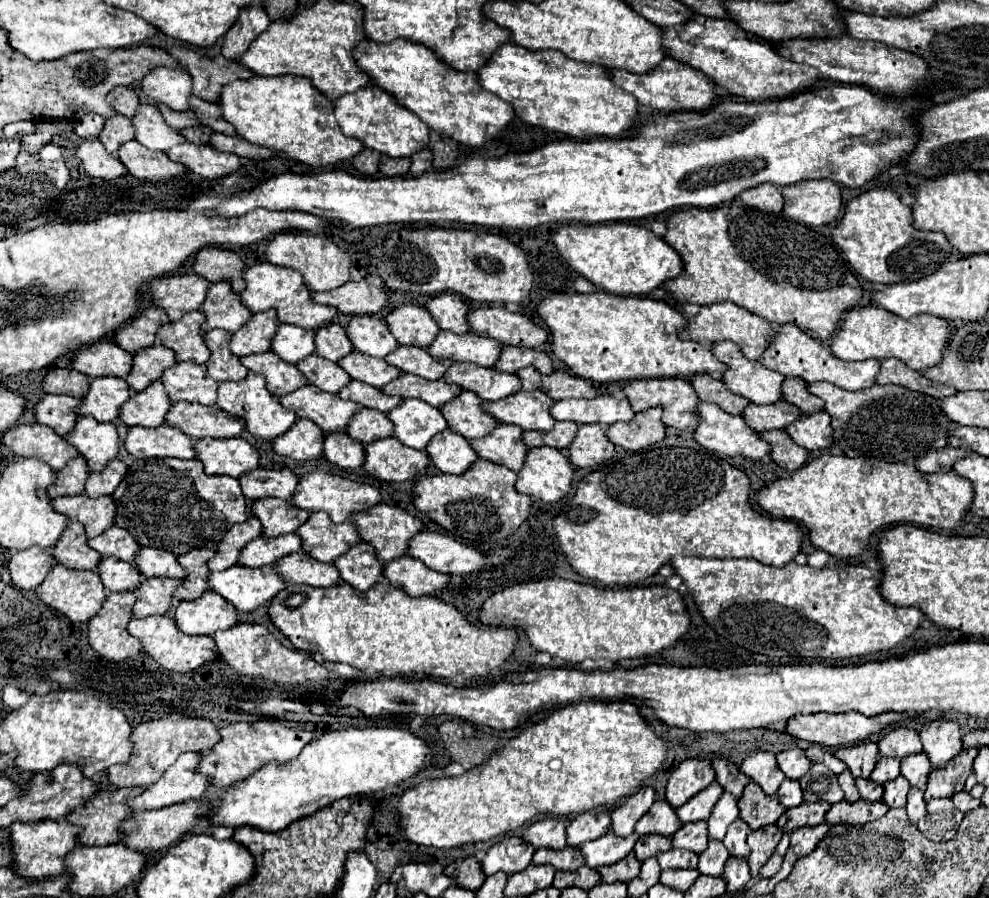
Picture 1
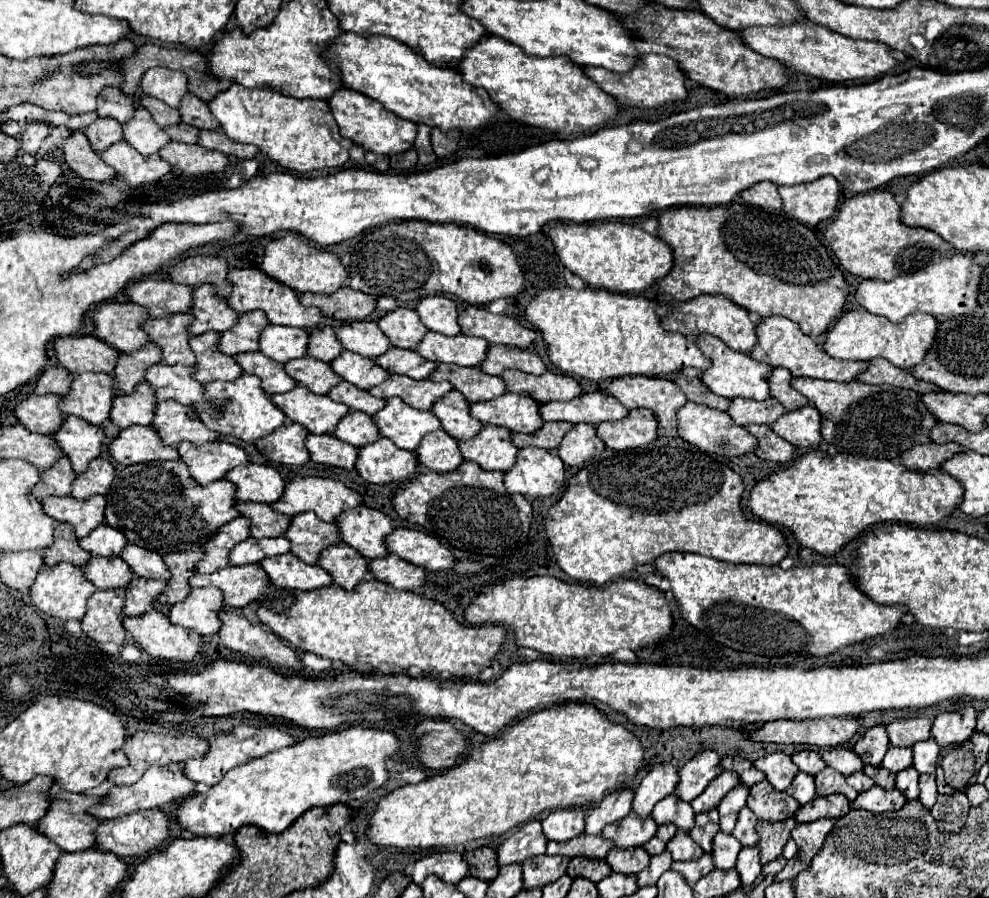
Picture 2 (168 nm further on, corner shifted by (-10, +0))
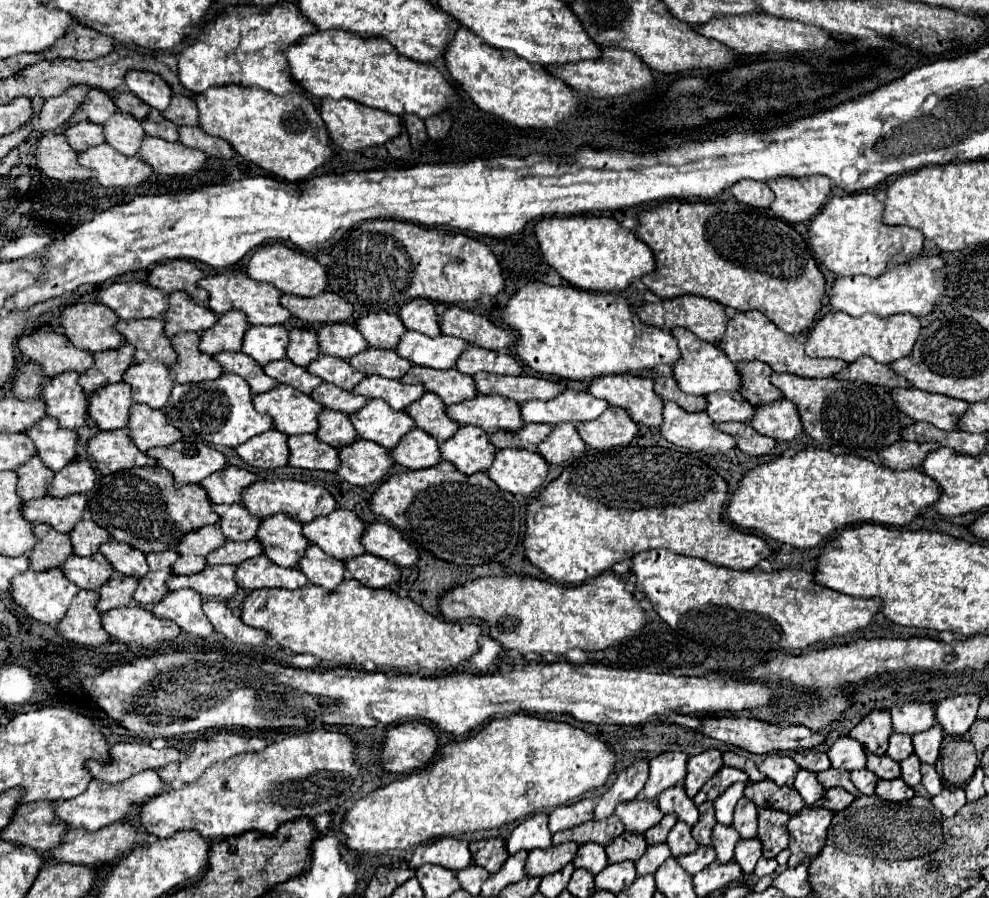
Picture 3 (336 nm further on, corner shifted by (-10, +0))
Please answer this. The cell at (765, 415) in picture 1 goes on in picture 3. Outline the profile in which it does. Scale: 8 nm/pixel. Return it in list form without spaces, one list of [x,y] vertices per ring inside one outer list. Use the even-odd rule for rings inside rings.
[[[713,392],[705,398],[707,398],[705,412],[713,422],[729,422],[729,420],[747,422],[755,412],[755,406],[743,400],[739,392]]]

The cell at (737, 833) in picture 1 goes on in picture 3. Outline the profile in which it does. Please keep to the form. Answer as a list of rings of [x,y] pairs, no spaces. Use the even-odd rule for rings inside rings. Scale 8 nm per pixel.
[[[745,796],[737,802],[733,812],[733,828],[741,838],[755,838],[758,830],[758,808]]]

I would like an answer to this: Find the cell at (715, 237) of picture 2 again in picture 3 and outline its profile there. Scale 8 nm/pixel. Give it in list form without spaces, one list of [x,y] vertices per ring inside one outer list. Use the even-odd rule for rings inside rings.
[[[665,200],[653,210],[643,210],[639,214],[639,226],[635,234],[651,248],[655,256],[657,268],[651,274],[645,274],[641,280],[659,298],[697,294],[721,302],[727,308],[759,310],[787,334],[807,332],[815,322],[815,314],[821,310],[821,300],[825,298],[825,278],[819,272],[809,246],[787,222],[777,220],[767,212],[757,212],[755,208],[743,206],[735,200]]]

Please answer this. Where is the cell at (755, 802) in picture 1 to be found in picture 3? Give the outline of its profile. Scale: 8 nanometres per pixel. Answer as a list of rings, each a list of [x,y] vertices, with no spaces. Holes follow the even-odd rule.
[[[771,780],[745,786],[745,796],[755,802],[757,808],[777,808],[789,814],[797,814],[805,806],[801,794],[793,786],[777,786]]]

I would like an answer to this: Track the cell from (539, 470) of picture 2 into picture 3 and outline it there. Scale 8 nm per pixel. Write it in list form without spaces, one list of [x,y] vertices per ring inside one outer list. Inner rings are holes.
[[[505,448],[495,452],[493,464],[485,474],[505,492],[529,496],[543,488],[547,478],[547,462],[537,454],[521,448]]]

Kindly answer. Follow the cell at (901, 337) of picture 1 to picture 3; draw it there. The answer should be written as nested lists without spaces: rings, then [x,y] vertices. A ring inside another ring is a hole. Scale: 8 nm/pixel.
[[[829,312],[807,334],[805,354],[813,358],[839,358],[845,362],[853,362],[859,356],[871,356],[875,362],[891,364],[893,360],[909,356],[917,336],[921,332],[921,324],[915,316],[895,314],[889,318],[879,318],[873,314],[865,314],[861,318],[845,316],[843,312]]]

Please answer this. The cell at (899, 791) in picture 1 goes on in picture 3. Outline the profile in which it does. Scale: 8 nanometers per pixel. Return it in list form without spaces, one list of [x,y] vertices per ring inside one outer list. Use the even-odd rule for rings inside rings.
[[[909,756],[907,760],[901,760],[901,778],[909,784],[909,786],[917,786],[921,782],[921,772],[919,772],[921,762],[917,760],[917,756]]]

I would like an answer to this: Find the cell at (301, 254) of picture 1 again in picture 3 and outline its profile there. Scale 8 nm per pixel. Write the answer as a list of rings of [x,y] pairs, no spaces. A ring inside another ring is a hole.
[[[281,242],[257,248],[247,264],[247,276],[257,282],[267,282],[285,294],[293,294],[293,296],[301,296],[301,298],[321,294],[327,284],[325,268],[315,258],[311,258],[303,252],[297,252]]]

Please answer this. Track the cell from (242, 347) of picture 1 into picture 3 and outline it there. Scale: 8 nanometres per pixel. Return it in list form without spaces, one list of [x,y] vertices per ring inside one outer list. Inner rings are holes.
[[[225,312],[219,316],[213,328],[199,334],[199,350],[207,354],[217,352],[239,352],[241,350],[241,336],[245,334],[245,316],[241,312]]]

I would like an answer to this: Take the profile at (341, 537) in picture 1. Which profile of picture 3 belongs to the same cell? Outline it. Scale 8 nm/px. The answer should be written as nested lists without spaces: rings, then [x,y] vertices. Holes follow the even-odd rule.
[[[281,514],[263,518],[255,538],[261,542],[263,554],[277,566],[293,568],[309,546],[305,536],[301,536],[301,522]]]

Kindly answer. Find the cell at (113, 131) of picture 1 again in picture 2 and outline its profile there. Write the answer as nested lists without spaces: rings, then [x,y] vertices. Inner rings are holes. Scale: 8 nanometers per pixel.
[[[97,118],[85,130],[85,134],[89,136],[89,142],[93,144],[93,148],[97,148],[97,152],[105,152],[111,144],[117,144],[123,140],[121,122],[111,120],[111,118]]]

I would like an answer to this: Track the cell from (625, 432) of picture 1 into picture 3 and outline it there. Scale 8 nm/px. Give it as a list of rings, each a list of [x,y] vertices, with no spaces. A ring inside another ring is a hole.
[[[607,408],[597,420],[577,424],[577,432],[587,446],[595,450],[607,450],[629,444],[637,434],[637,424],[625,410]]]

